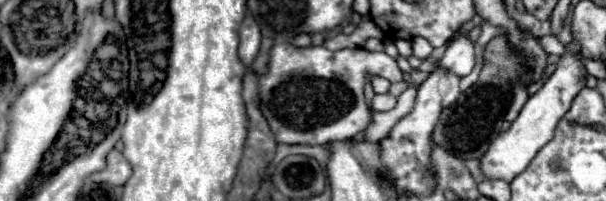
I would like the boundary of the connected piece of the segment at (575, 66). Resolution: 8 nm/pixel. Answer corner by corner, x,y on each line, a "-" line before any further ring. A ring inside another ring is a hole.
572,41
566,47
566,53
560,57
558,67
550,75
550,79
526,101
526,105
522,107
518,119
510,125
510,129
504,131
502,135
498,135
498,139
494,139
494,143
482,157
482,171
488,179
502,179
502,181
510,183
516,175
520,175
528,167
528,163
534,159
534,155
552,139
554,127
558,125
562,115
570,109
572,99
578,95
580,89
586,87
588,73
584,69
582,61
574,55
574,51
578,51
578,45

